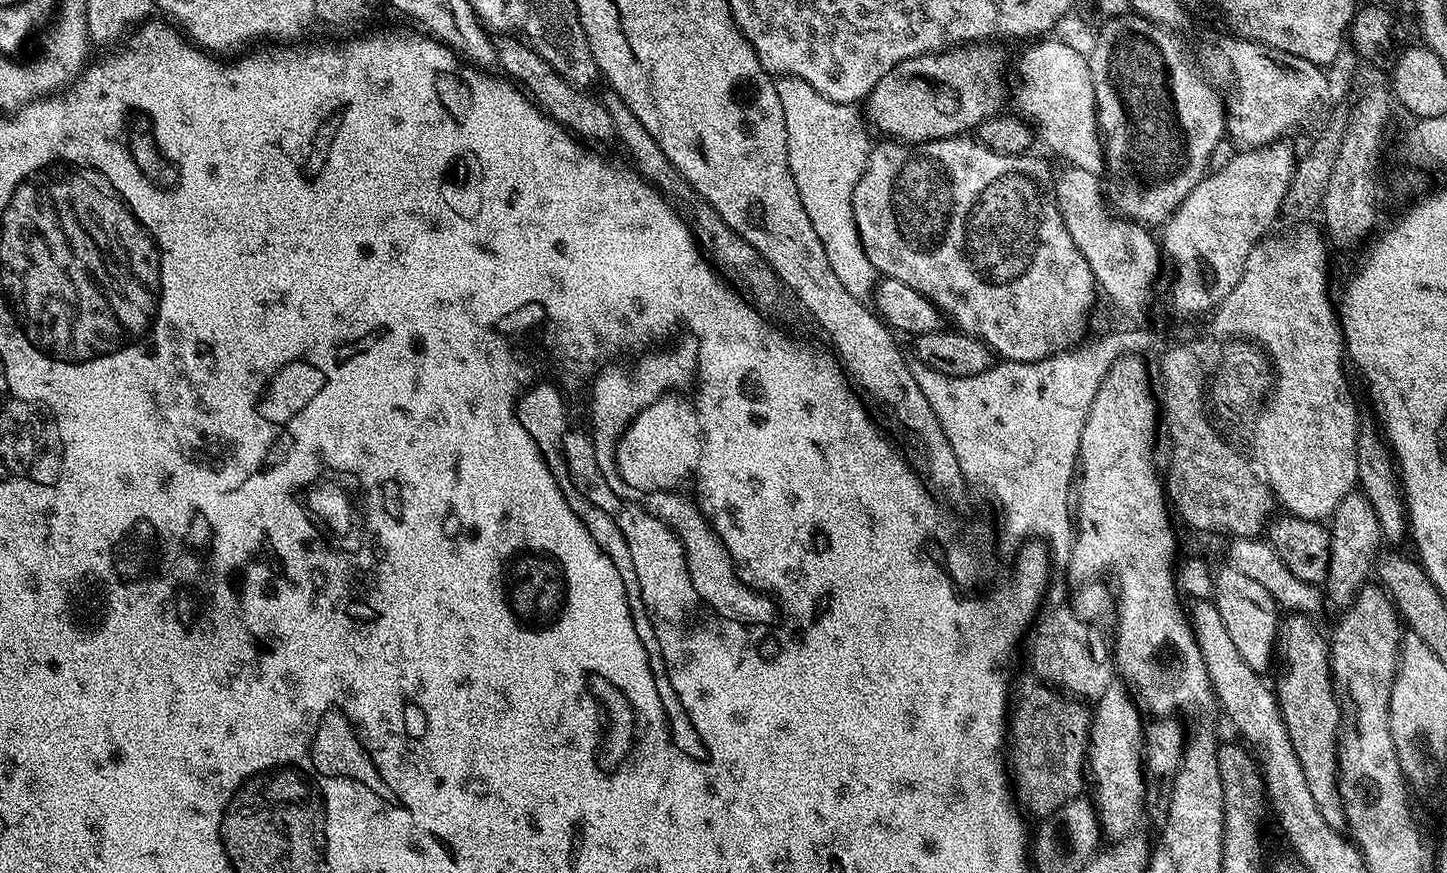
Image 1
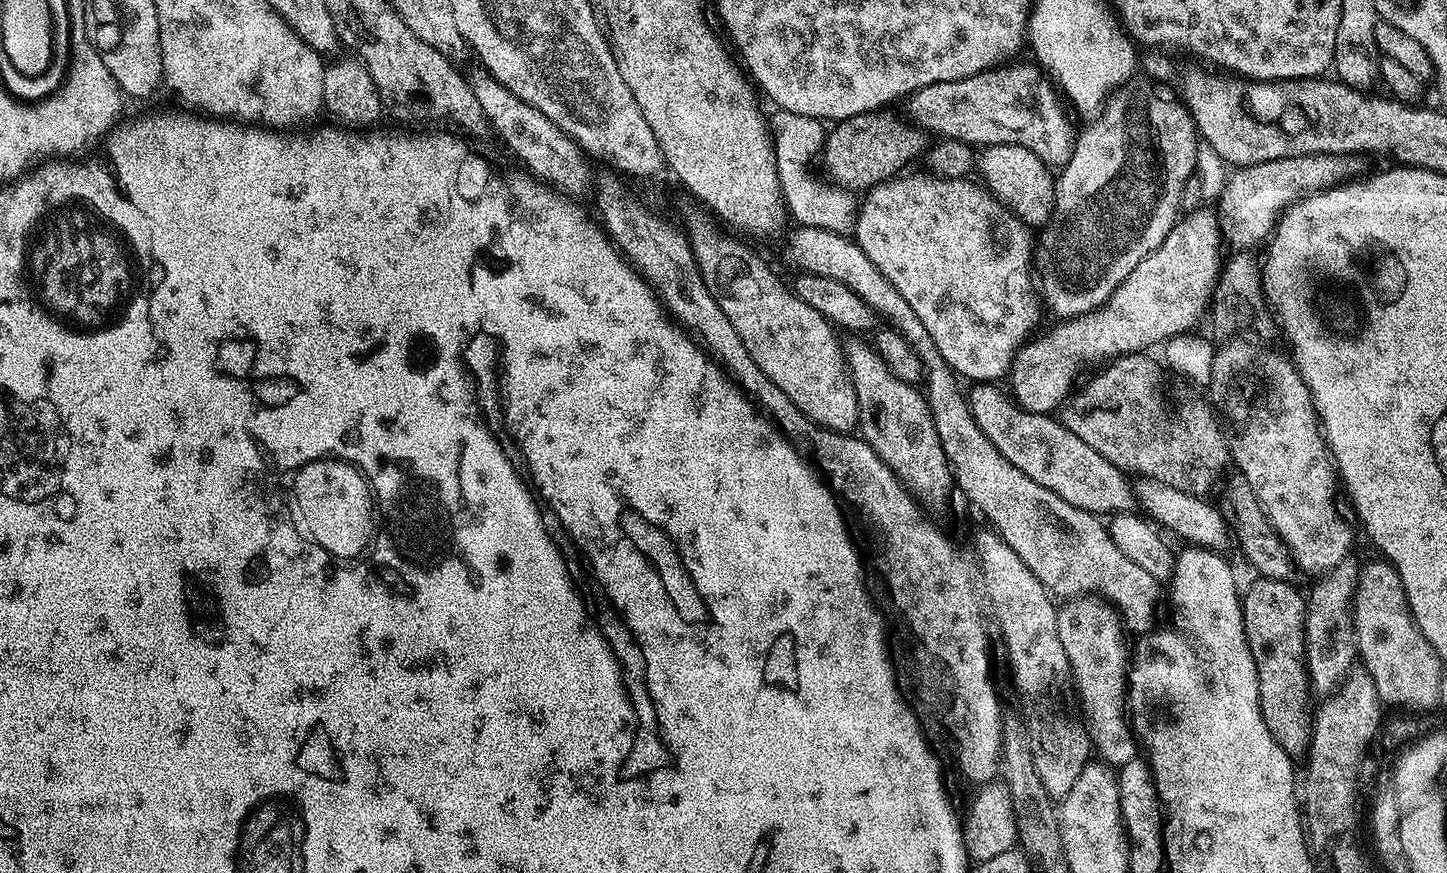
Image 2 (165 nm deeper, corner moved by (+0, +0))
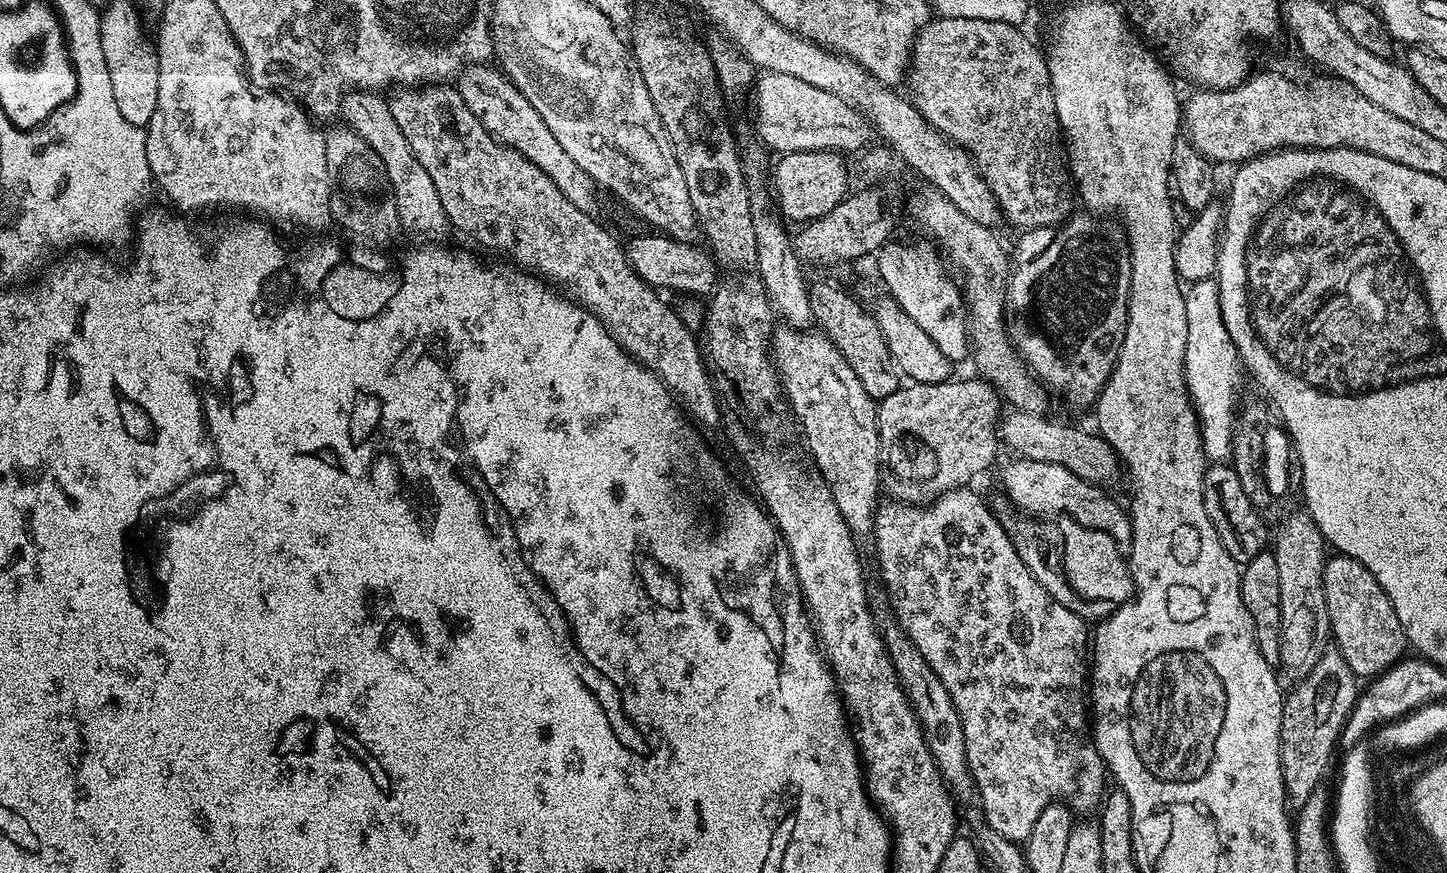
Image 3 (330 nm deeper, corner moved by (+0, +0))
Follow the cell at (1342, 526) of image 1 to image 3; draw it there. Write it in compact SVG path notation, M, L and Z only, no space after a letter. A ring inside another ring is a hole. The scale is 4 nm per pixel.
M1326 650L1314 662L1314 668L1310 674L1306 674L1295 685L1291 693L1287 693L1284 709L1282 710L1282 722L1280 723L1280 761L1282 762L1282 778L1284 779L1284 795L1287 803L1293 809L1300 809L1310 798L1310 794L1321 787L1324 771L1332 760L1332 751L1341 743L1341 732L1348 716L1352 712L1358 697L1358 678L1350 670L1346 658L1337 650Z

